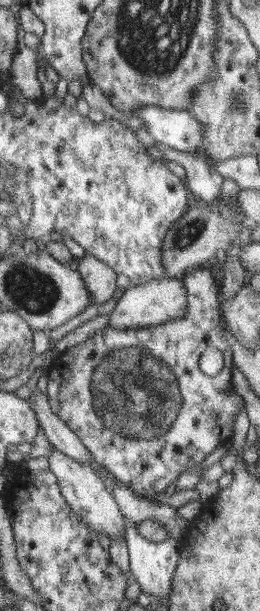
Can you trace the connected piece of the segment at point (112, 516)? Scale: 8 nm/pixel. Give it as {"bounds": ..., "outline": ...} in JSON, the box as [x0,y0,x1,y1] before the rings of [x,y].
{"bounds":[48,445,126,542],"outline":[[[54,445],[51,446],[48,459],[49,470],[57,477],[62,494],[73,511],[87,524],[87,527],[92,529],[97,537],[102,535],[98,532],[105,532],[106,534],[103,535],[106,535],[110,542],[125,540],[126,518],[124,518],[113,494],[106,488],[103,478],[95,471],[95,468],[66,456]]]}

